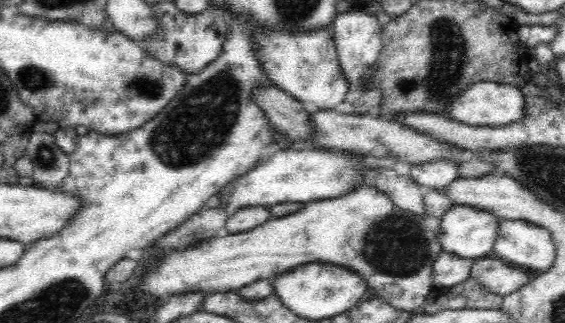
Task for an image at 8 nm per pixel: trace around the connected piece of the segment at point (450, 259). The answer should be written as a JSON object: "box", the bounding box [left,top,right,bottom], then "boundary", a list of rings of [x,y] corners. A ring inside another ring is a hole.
{"box":[433,252,472,288],"boundary":[[[442,252],[433,264],[433,284],[452,288],[471,277],[472,259]]]}

